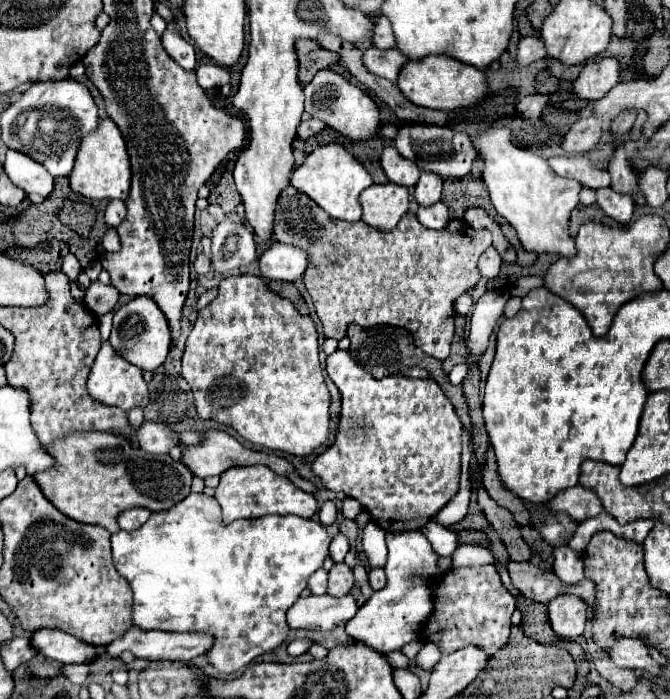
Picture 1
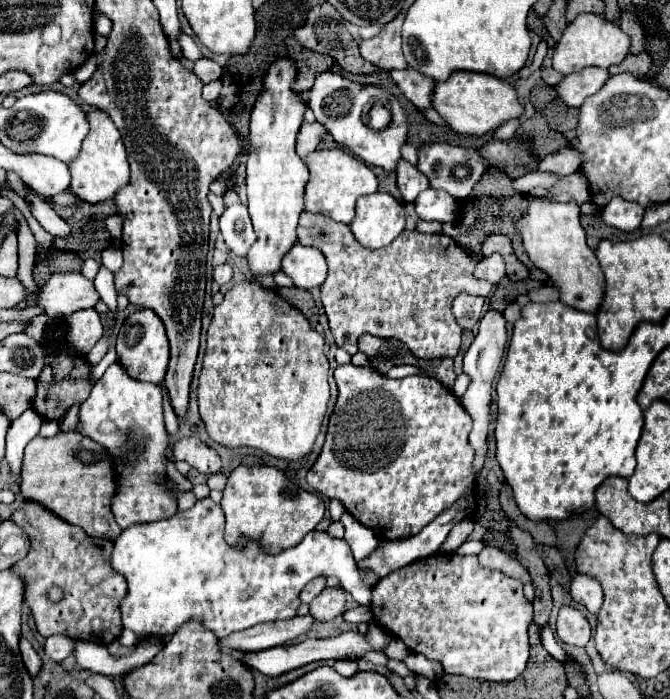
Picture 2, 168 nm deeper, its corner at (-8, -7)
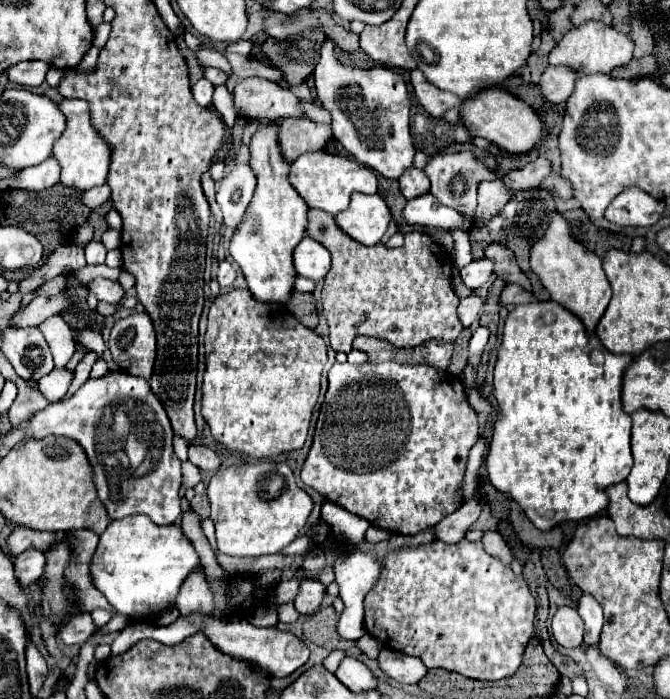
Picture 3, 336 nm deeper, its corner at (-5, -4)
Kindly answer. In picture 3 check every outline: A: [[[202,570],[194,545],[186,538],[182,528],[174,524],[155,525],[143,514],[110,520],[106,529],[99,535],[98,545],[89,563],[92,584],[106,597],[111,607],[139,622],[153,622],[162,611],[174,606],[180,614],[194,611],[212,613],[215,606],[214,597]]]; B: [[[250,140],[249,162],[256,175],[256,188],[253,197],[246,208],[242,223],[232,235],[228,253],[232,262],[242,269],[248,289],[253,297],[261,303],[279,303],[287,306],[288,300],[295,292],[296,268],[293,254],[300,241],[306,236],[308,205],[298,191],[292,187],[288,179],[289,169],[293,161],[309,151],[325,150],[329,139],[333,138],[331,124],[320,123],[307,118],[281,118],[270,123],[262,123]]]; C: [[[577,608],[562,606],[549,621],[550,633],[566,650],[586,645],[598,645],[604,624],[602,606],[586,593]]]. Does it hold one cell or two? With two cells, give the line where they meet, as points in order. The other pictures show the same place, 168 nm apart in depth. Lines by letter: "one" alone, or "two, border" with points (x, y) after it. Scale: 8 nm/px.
A: two, border (201, 571), (199, 569), (193, 571), (181, 583), (175, 599), (175, 605)
B: two, border (270, 123), (276, 125), (276, 140), (281, 156), (291, 163)
C: two, border (577, 608), (579, 617), (583, 622), (583, 642)

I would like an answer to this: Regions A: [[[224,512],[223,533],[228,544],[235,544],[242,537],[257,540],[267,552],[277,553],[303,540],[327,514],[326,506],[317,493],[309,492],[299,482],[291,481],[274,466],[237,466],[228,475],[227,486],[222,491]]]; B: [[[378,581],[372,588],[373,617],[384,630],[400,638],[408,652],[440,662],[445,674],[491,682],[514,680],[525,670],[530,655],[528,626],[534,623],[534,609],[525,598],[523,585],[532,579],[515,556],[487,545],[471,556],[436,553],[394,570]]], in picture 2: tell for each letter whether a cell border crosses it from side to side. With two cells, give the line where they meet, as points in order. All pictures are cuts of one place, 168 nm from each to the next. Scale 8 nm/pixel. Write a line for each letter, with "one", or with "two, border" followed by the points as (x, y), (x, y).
A: one
B: two, border (476, 555), (481, 565), (500, 570), (523, 584)

